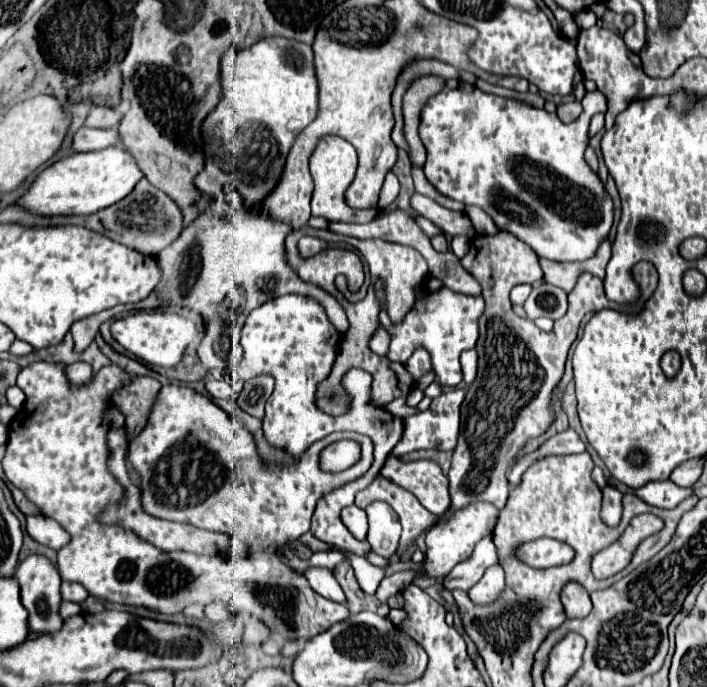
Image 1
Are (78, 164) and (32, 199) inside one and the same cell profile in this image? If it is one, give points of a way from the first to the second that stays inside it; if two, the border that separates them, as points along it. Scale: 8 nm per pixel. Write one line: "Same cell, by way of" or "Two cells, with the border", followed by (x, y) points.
Same cell, by way of (81, 170)

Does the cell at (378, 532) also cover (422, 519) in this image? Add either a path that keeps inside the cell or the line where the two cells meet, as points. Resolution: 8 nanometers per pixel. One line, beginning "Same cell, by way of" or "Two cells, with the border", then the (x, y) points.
Two cells, with the border (364, 509), (368, 508), (373, 502), (383, 501), (387, 502), (395, 510), (398, 521), (400, 521), (402, 526), (398, 552)

